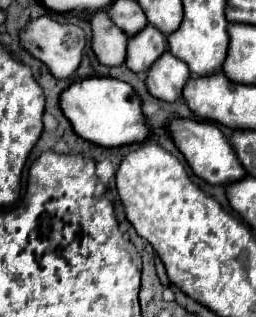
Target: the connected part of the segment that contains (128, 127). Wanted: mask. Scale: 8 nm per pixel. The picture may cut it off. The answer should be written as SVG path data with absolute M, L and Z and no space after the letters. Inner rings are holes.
M83 78L79 82L73 82L59 100L59 106L63 110L63 114L67 116L67 120L71 122L73 130L99 146L105 148L115 148L115 146L123 146L123 144L131 144L131 142L141 142L149 136L143 112L141 112L141 104L135 96L135 90L121 80L115 78Z

